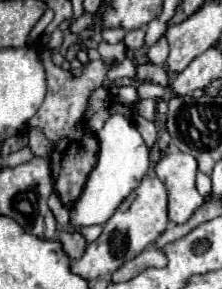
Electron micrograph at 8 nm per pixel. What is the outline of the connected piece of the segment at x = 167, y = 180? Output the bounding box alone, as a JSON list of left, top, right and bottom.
[156,151,204,223]

